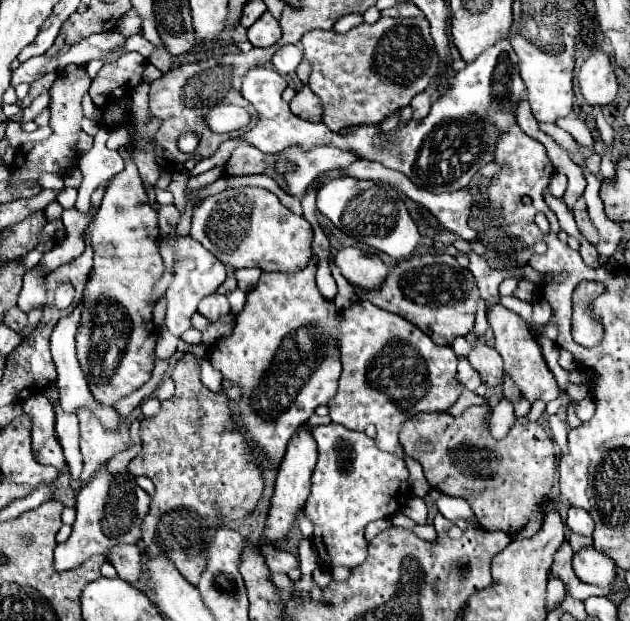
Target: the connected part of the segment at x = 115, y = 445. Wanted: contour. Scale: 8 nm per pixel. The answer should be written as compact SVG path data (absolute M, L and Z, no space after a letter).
M80 411L78 419L80 419L80 451L84 455L84 473L80 479L86 483L92 479L94 471L104 461L108 461L122 449L130 449L132 441L124 421L120 433L112 433L104 429L94 415L88 415L88 411Z

